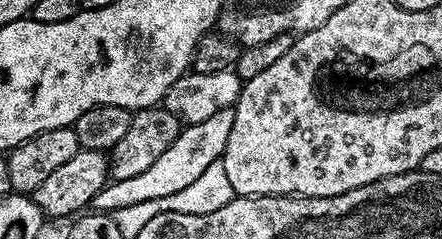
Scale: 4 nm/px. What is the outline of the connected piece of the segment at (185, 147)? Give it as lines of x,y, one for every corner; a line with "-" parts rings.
230,107
217,110
217,114
213,114
213,118
205,122
186,125
177,139
171,143
169,150
165,150
165,154
161,154
161,158
157,158
157,162
153,162
153,166
149,166
145,174
137,174
137,178
125,178
108,183
103,191
96,194
94,207
99,207
96,209
100,213
107,214
112,210
128,208
137,202
149,202
185,190
185,186
200,180
205,170
209,170
209,166
222,157
225,142
229,142
229,130
233,130
234,117
234,107

